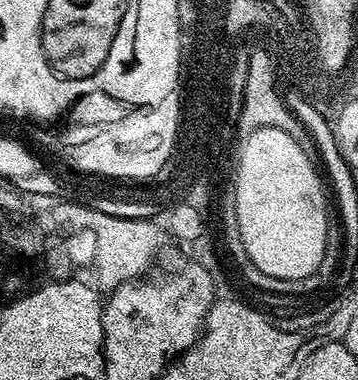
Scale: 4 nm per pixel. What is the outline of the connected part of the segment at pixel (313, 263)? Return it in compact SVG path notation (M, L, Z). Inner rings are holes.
M264 127L245 134L242 154L236 159L240 173L238 196L235 197L233 216L237 218L240 239L248 259L276 279L304 279L316 273L324 259L328 227L326 227L326 193L322 181L314 170L311 154L305 153L292 135L279 129Z

